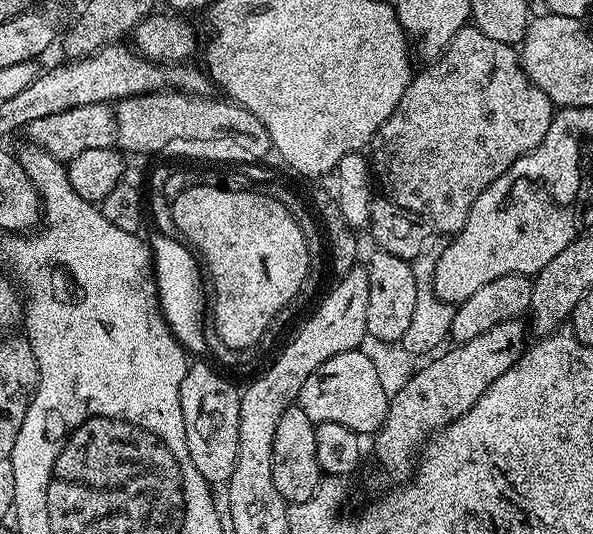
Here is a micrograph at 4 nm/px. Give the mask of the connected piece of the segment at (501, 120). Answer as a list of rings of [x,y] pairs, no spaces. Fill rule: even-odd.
[[[473,27],[460,30],[441,57],[427,65],[427,69],[419,73],[417,70],[411,76],[410,86],[400,95],[400,103],[396,103],[396,111],[378,129],[372,142],[372,172],[389,200],[412,211],[433,228],[435,225],[445,235],[453,235],[462,230],[472,203],[480,199],[485,189],[548,135],[556,106],[522,69],[515,46],[488,39],[484,31]]]

